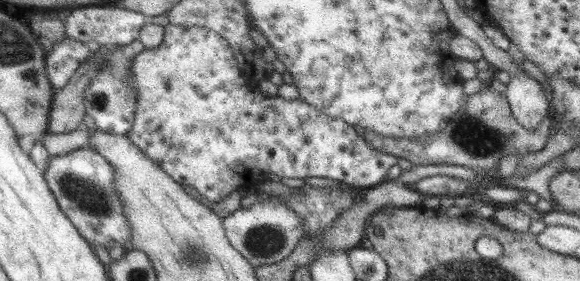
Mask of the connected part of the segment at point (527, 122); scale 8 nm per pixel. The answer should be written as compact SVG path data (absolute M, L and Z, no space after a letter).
M527 74L510 76L505 86L504 94L511 115L527 130L533 130L545 116L550 114L543 91L541 84Z

